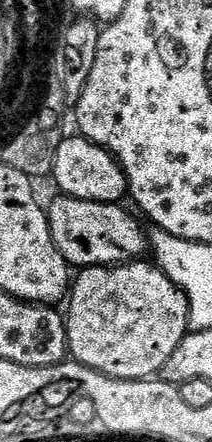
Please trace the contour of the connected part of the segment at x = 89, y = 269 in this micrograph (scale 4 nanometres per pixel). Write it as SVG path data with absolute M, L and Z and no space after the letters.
M133 259L115 265L90 265L75 274L67 298L68 351L79 365L90 367L107 377L127 381L152 379L163 370L166 359L174 355L174 347L182 343L188 328L188 300L166 274L155 264Z

